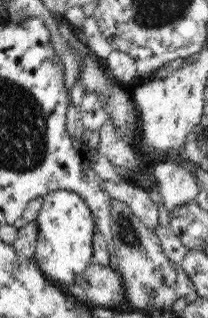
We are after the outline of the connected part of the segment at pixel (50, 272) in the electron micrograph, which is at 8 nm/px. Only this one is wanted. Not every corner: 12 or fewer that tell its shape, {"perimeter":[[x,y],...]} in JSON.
{"perimeter":[[43,196],[34,261],[68,290],[91,264],[91,209]]}

